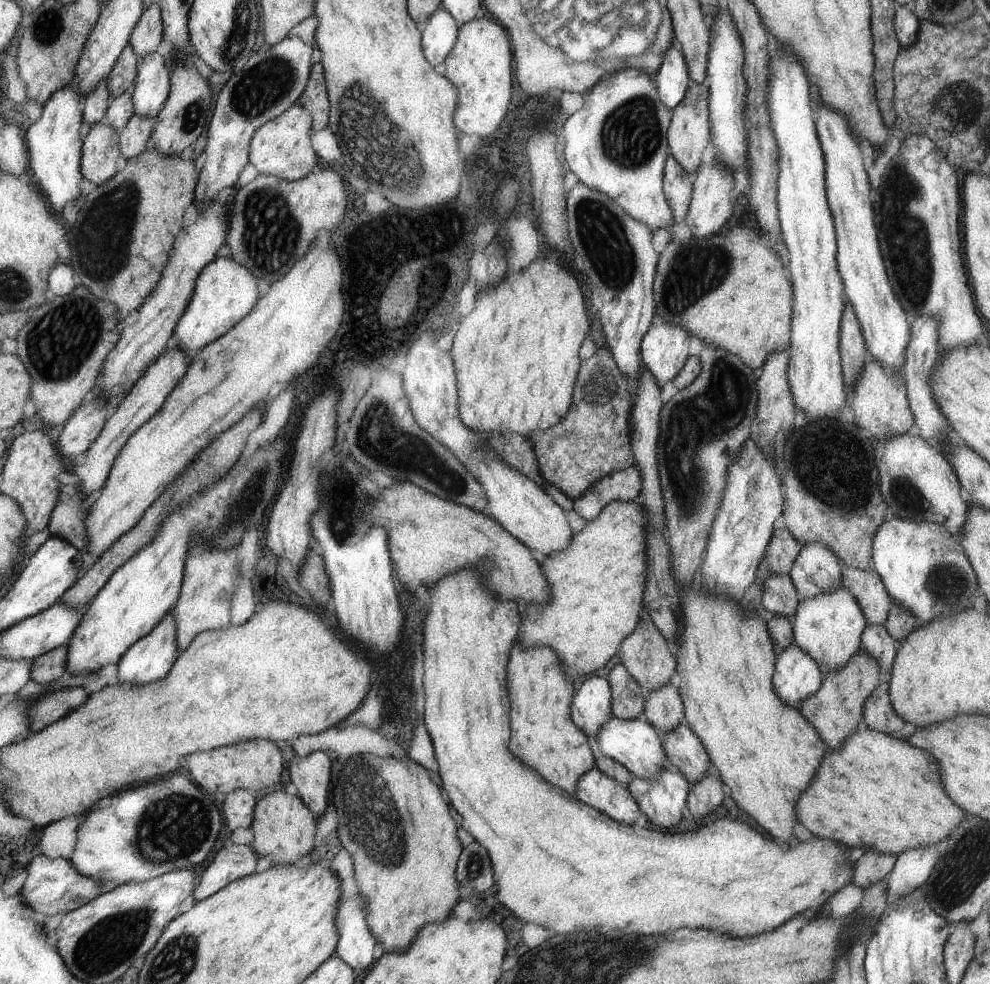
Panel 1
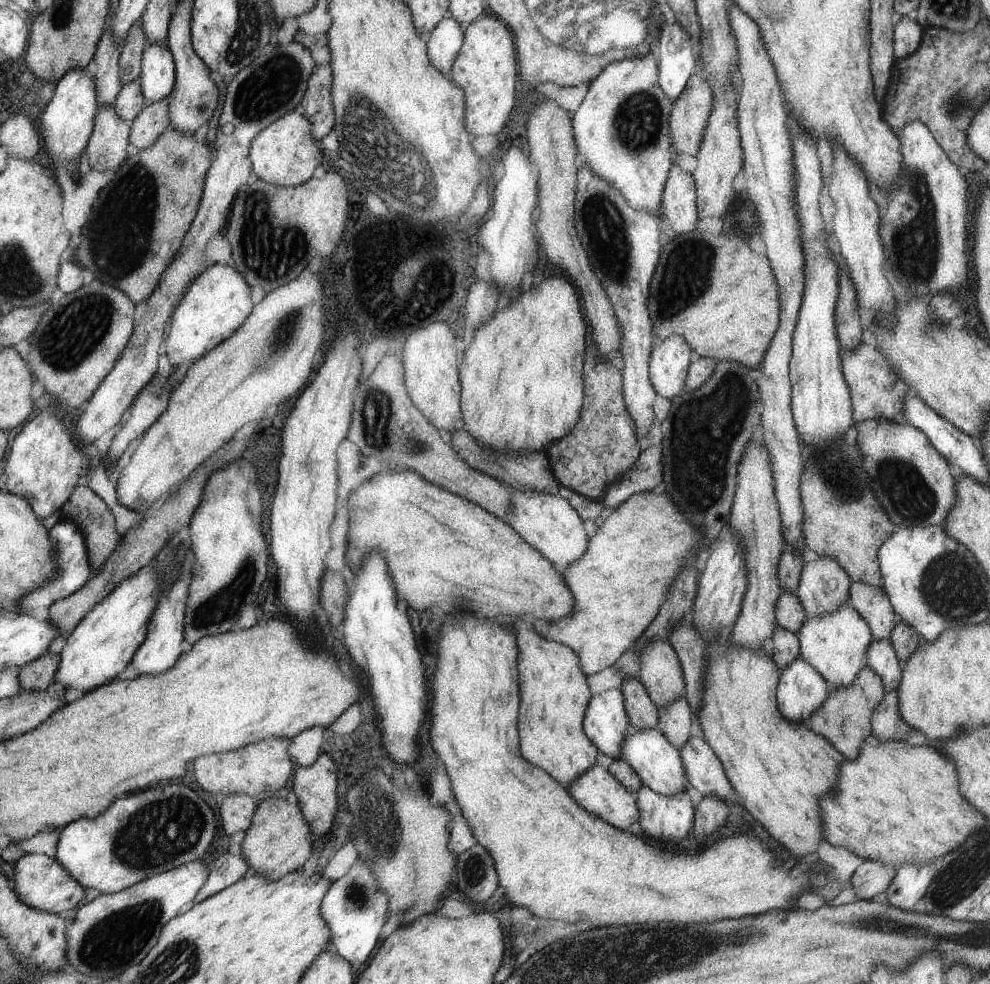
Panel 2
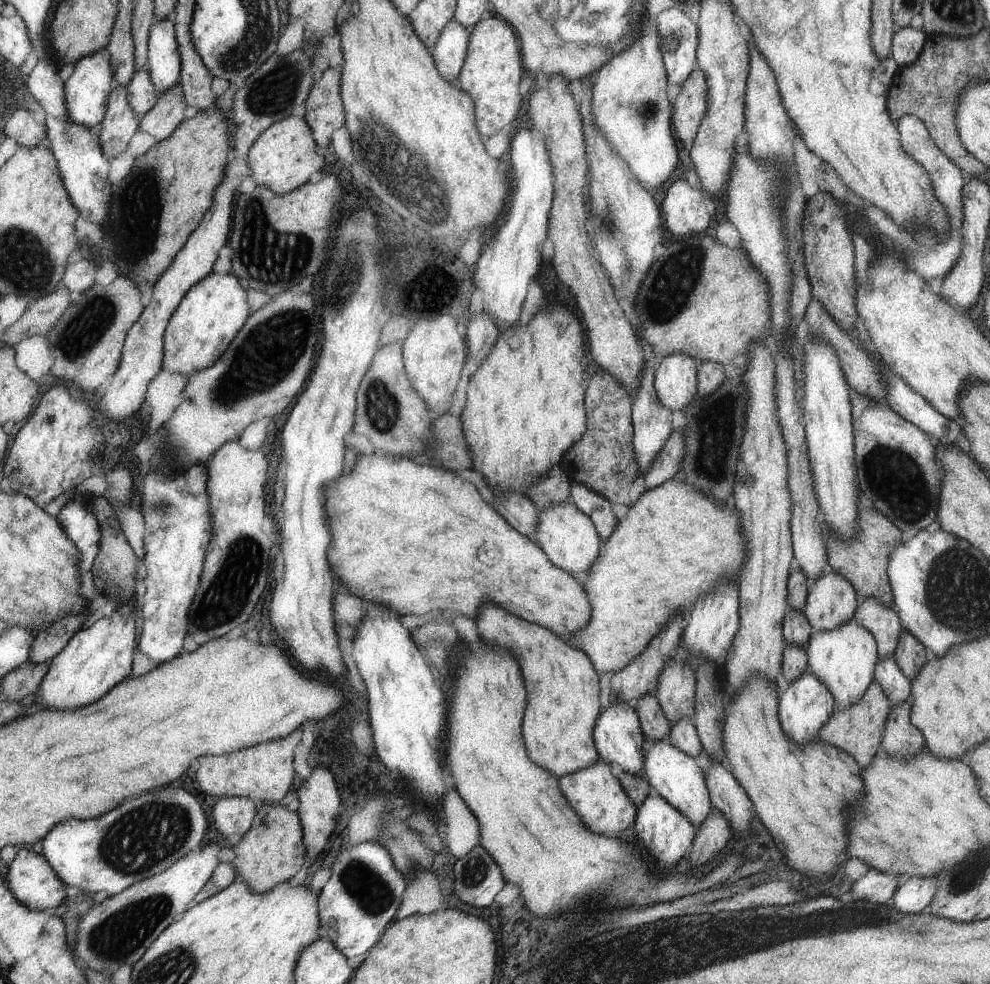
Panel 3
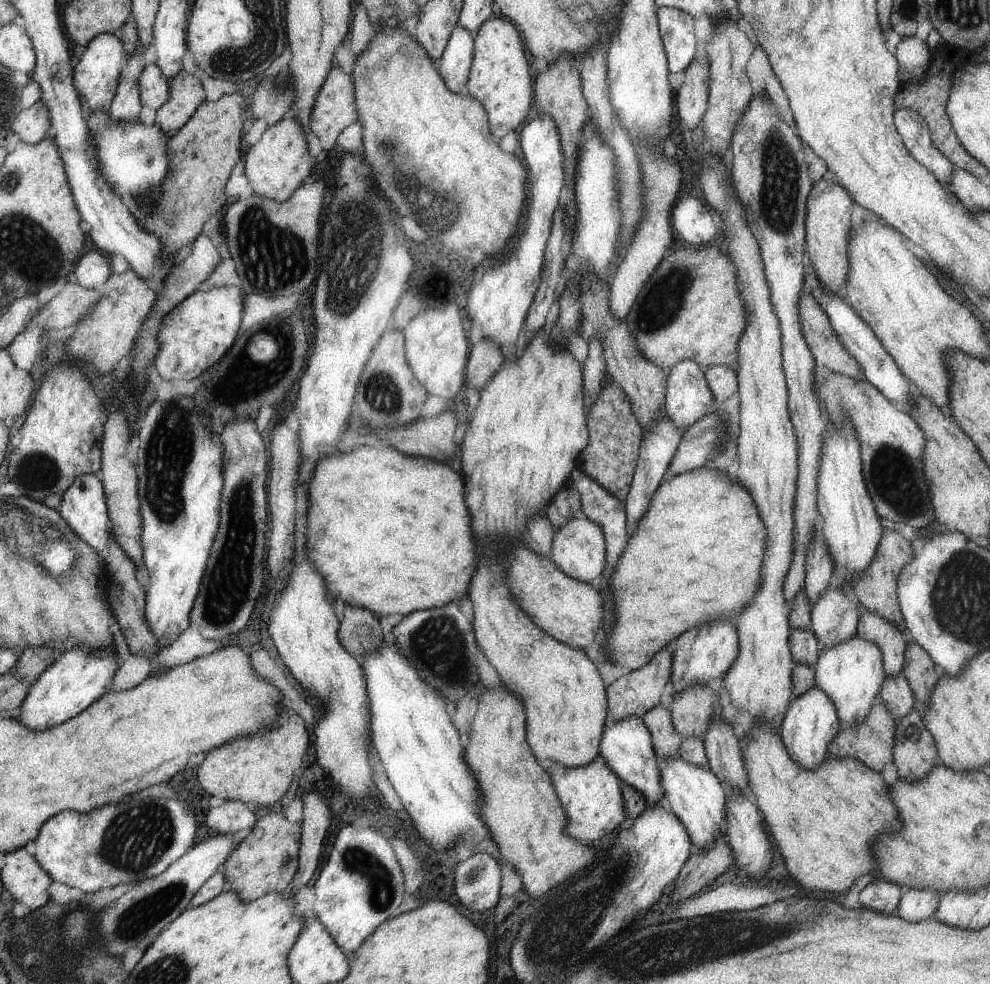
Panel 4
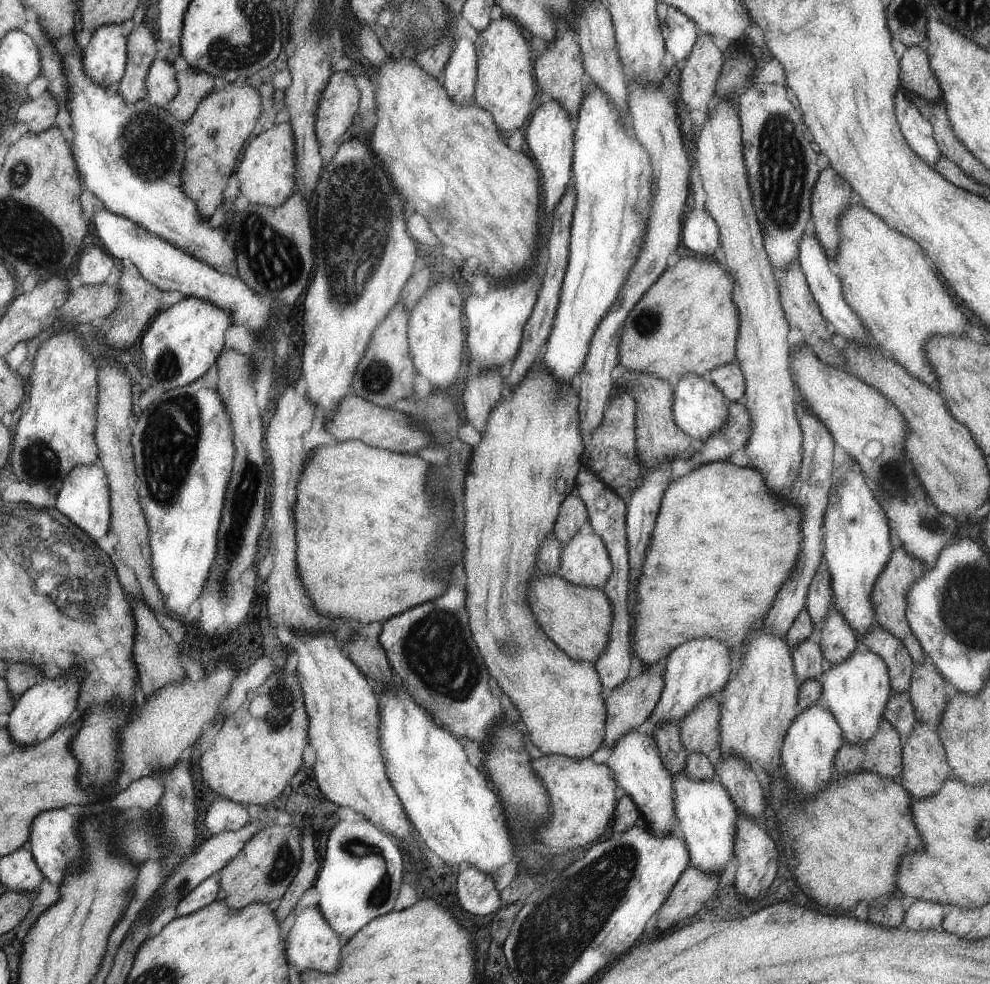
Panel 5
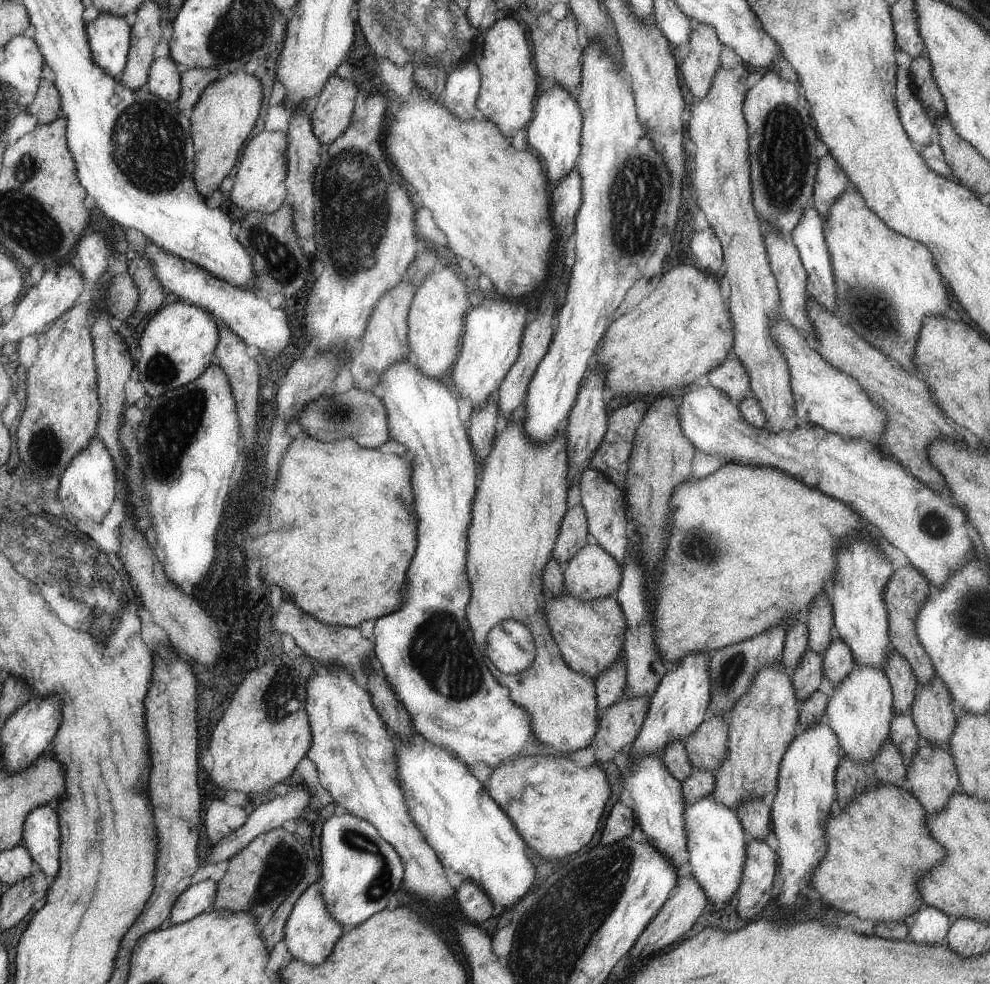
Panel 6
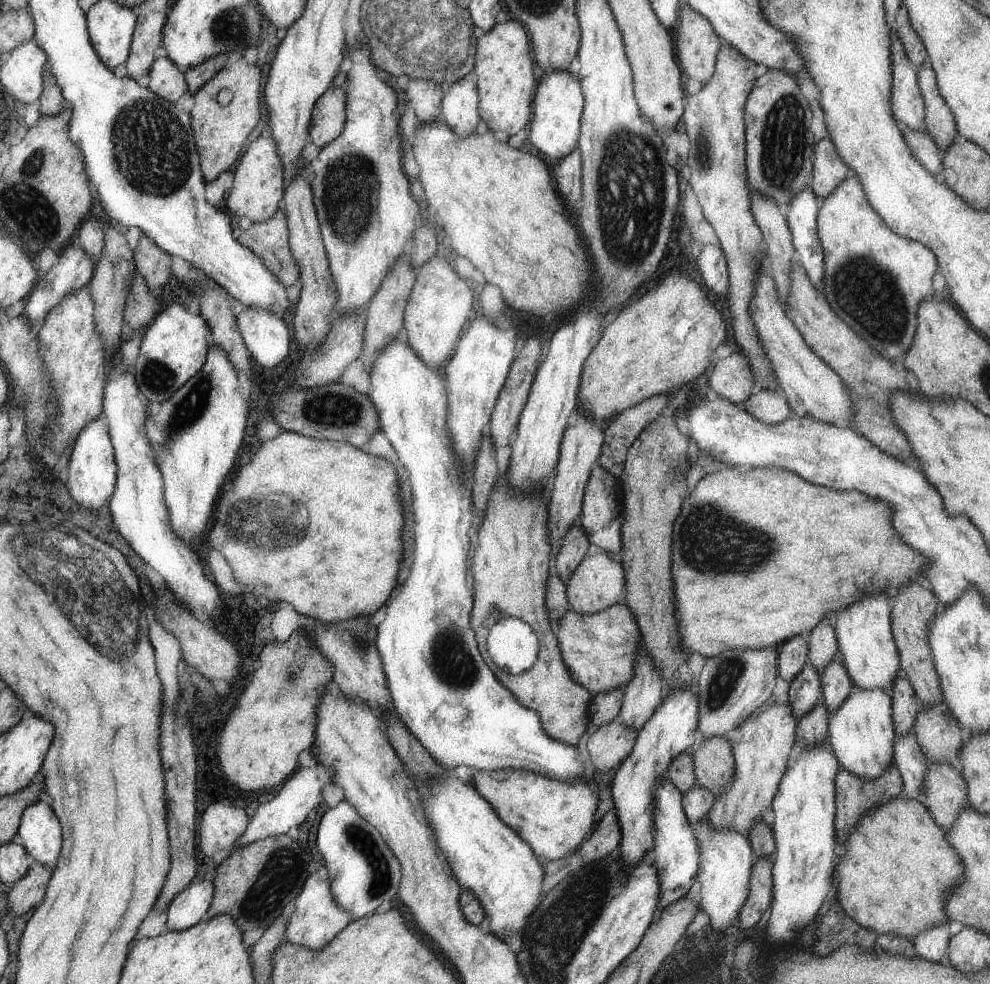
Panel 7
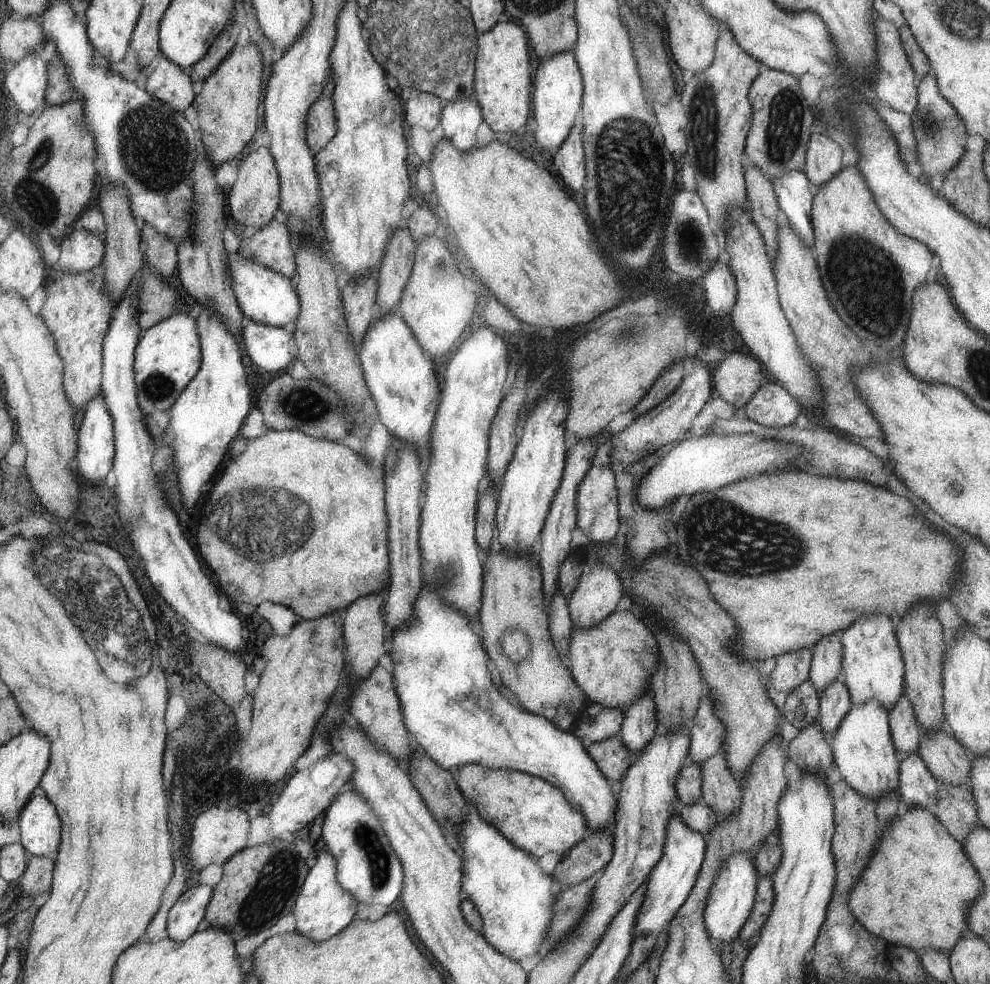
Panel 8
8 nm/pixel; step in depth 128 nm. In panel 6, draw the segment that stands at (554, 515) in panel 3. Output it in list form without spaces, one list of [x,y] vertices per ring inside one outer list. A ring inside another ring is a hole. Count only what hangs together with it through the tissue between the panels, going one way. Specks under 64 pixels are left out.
[[[586,544],[566,566],[564,593],[582,602],[610,598],[619,589],[622,570],[613,555],[604,552],[599,544]]]

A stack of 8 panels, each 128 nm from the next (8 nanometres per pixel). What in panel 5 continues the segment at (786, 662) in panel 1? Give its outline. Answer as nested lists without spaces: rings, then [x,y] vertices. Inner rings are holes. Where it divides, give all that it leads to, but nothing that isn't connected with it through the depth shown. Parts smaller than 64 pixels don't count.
[[[820,703],[814,704],[810,710],[800,711],[798,718],[794,720],[789,732],[786,733],[780,754],[783,775],[790,780],[790,784],[796,790],[792,798],[798,798],[802,802],[808,796],[814,796],[822,792],[824,788],[828,788],[828,784],[834,780],[832,778],[834,758],[844,745],[840,727],[829,707],[822,706]]]

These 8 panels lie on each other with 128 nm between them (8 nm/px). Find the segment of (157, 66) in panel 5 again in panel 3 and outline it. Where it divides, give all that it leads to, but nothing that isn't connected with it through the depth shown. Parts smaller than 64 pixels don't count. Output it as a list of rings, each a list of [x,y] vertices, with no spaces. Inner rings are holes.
[[[148,68],[137,70],[127,86],[128,104],[134,110],[134,114],[141,118],[153,108],[160,96],[158,90],[154,88]]]

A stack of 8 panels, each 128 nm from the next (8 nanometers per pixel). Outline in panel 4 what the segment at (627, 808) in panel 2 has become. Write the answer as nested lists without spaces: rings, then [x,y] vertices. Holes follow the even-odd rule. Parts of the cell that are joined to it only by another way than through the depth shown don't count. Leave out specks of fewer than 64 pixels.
[[[598,758],[598,762],[592,761],[586,766],[576,768],[558,762],[548,762],[546,766],[550,766],[550,774],[554,774],[553,785],[565,809],[566,818],[569,818],[566,828],[570,830],[570,834],[574,834],[574,838],[584,842],[600,840],[602,836],[614,832],[626,820],[624,792],[620,792],[620,780],[604,764],[602,758]]]

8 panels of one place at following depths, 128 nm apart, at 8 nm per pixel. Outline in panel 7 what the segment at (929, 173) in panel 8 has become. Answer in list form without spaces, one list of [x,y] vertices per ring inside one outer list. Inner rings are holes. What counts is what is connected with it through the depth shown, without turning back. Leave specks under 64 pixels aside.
[[[928,63],[919,67],[921,95],[925,101],[924,132],[934,139],[941,153],[946,152],[959,135],[954,115],[936,86],[936,71]]]

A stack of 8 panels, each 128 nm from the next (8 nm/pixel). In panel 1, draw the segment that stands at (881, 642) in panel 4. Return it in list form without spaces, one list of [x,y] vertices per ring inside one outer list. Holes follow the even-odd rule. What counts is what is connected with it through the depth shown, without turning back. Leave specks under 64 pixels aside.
[[[841,565],[842,587],[846,588],[858,602],[867,624],[885,626],[893,600],[886,592],[882,579],[874,569],[858,570]]]

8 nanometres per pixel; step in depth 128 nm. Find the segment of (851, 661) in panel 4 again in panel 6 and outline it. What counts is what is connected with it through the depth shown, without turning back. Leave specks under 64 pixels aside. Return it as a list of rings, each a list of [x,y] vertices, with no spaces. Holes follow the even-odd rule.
[[[855,664],[854,670],[833,690],[822,719],[837,734],[842,752],[848,758],[862,764],[872,762],[880,754],[882,744],[890,737],[896,712],[893,709],[893,687],[888,675],[880,668]]]

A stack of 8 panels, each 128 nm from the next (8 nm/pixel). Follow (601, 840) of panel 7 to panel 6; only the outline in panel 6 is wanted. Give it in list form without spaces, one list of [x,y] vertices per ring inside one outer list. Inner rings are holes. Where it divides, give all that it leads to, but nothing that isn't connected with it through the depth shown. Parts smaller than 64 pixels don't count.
[[[617,802],[614,804],[608,818],[604,830],[602,830],[602,844],[614,844],[620,842],[623,838],[628,838],[636,824],[634,809],[628,808],[626,804]]]

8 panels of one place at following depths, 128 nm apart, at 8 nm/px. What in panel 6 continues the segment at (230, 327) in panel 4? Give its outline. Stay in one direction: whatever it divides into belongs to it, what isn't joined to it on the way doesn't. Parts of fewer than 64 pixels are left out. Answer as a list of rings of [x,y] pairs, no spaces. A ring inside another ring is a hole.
[[[180,300],[153,314],[139,338],[140,358],[135,361],[134,368],[146,395],[156,398],[189,384],[215,362],[220,338],[216,322],[209,311]]]

